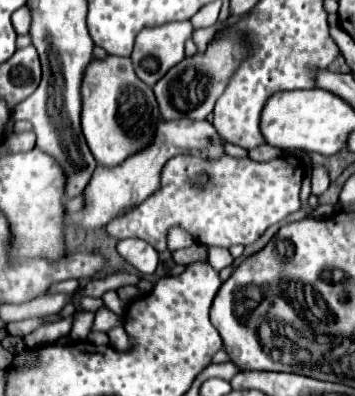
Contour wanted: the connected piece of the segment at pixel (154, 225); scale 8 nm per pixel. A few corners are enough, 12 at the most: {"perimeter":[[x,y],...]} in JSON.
{"perimeter":[[187,160],[107,232],[251,244],[301,208],[305,162]]}

